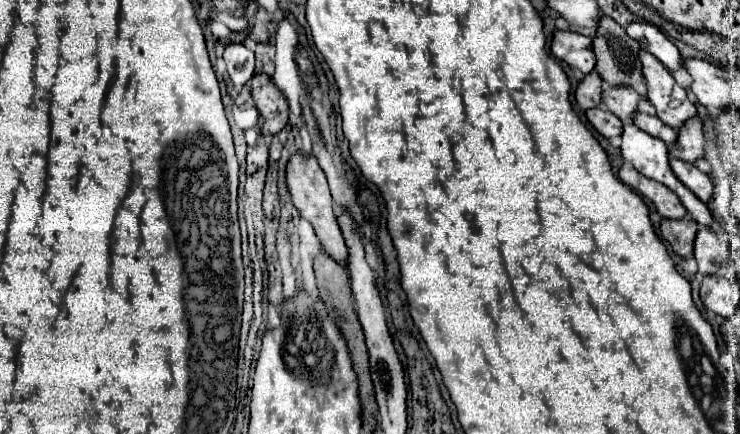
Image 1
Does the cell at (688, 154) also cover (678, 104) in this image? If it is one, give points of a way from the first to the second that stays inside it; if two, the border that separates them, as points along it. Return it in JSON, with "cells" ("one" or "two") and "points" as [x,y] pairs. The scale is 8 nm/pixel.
{"cells":"two","points":[[678,131],[690,118],[697,116]]}

